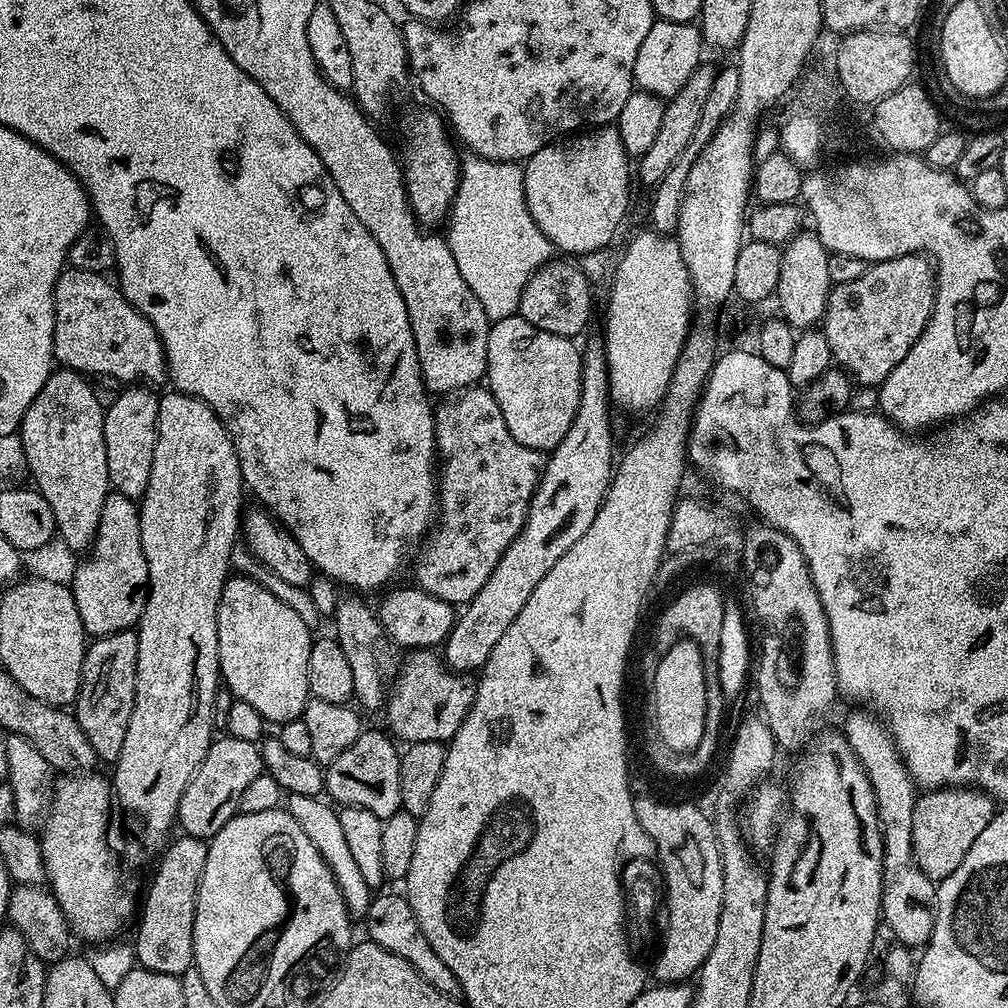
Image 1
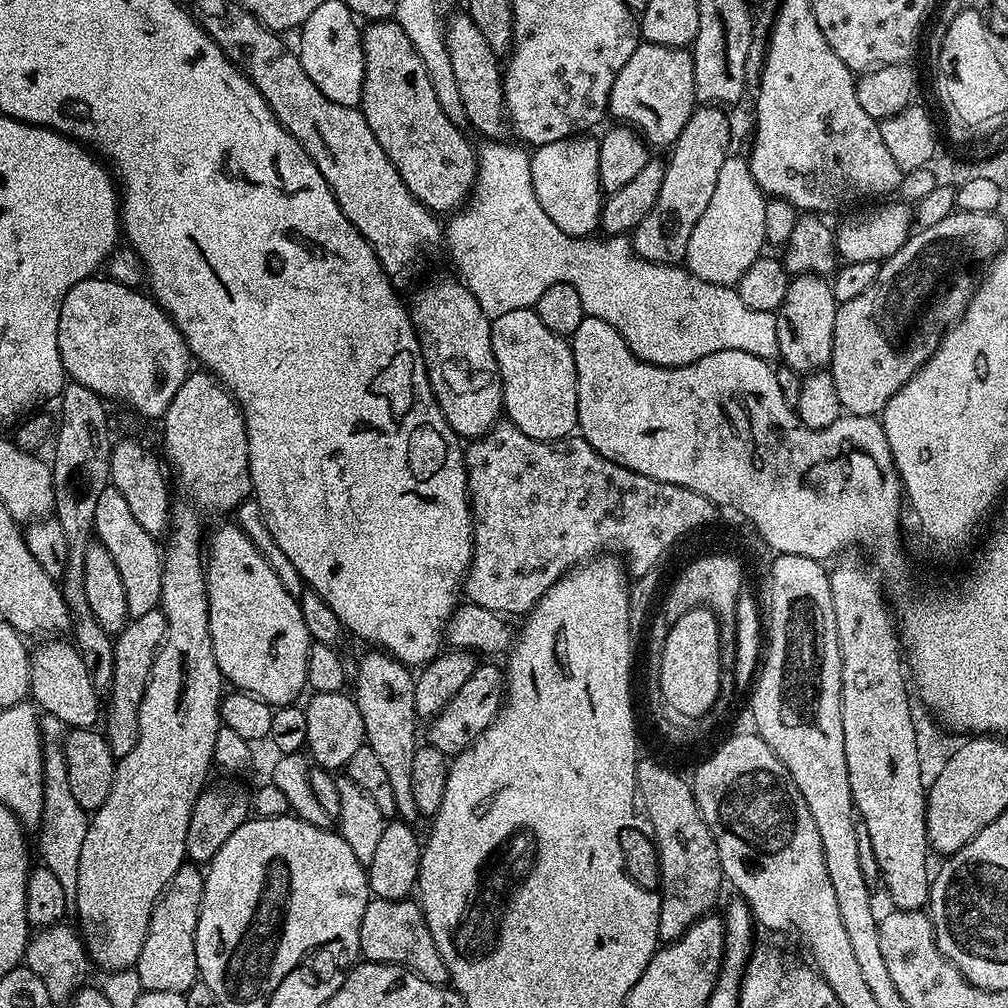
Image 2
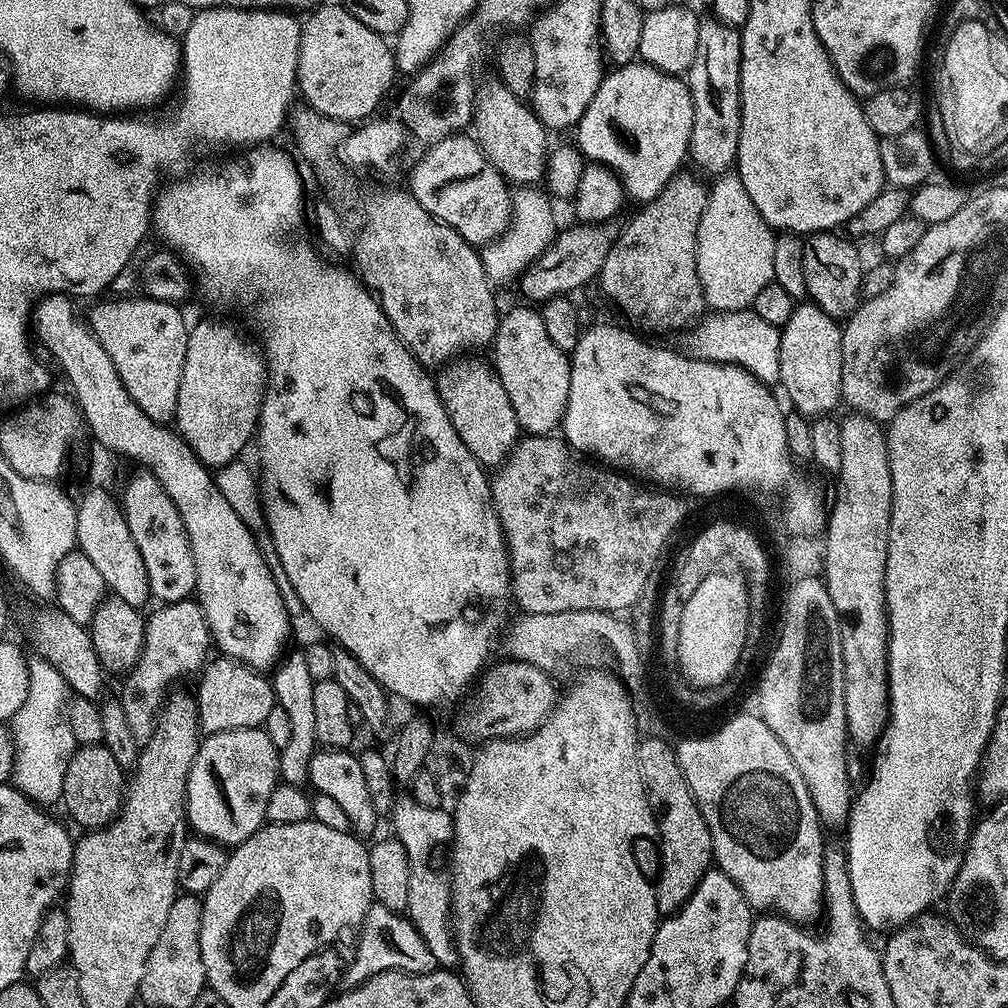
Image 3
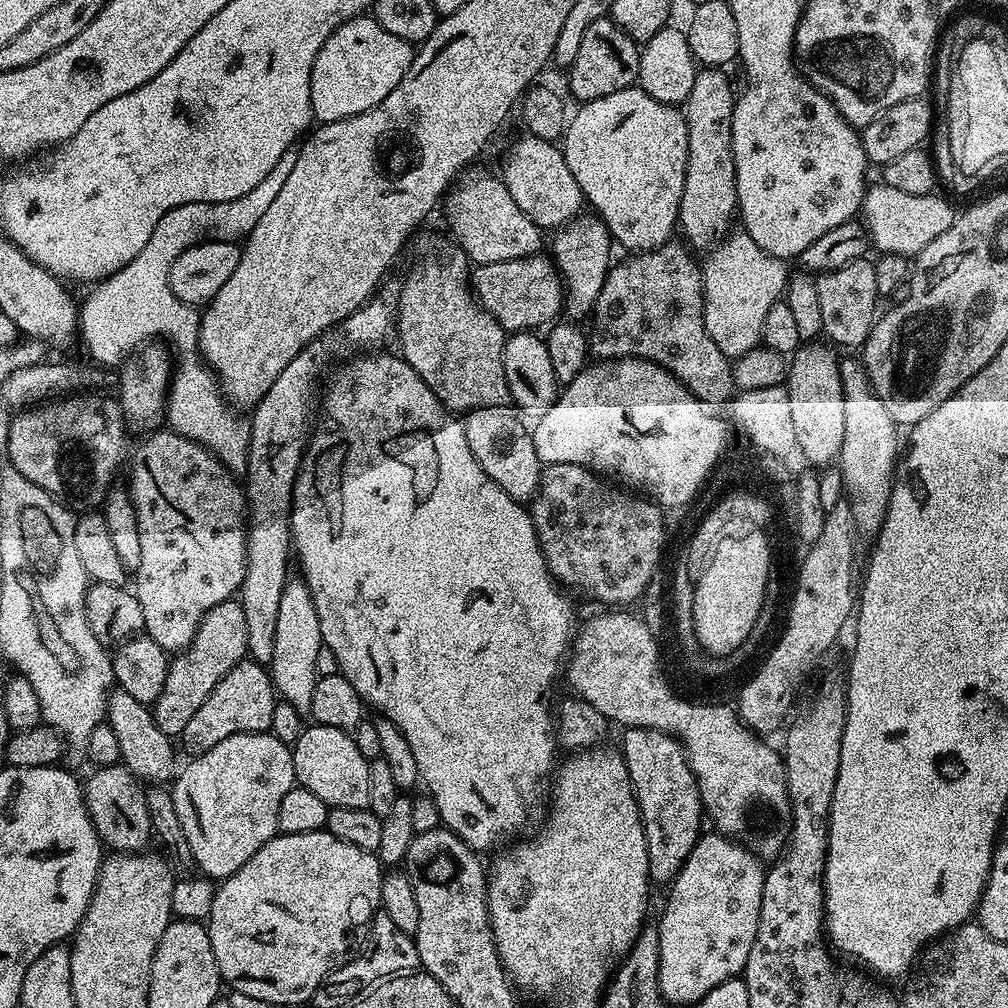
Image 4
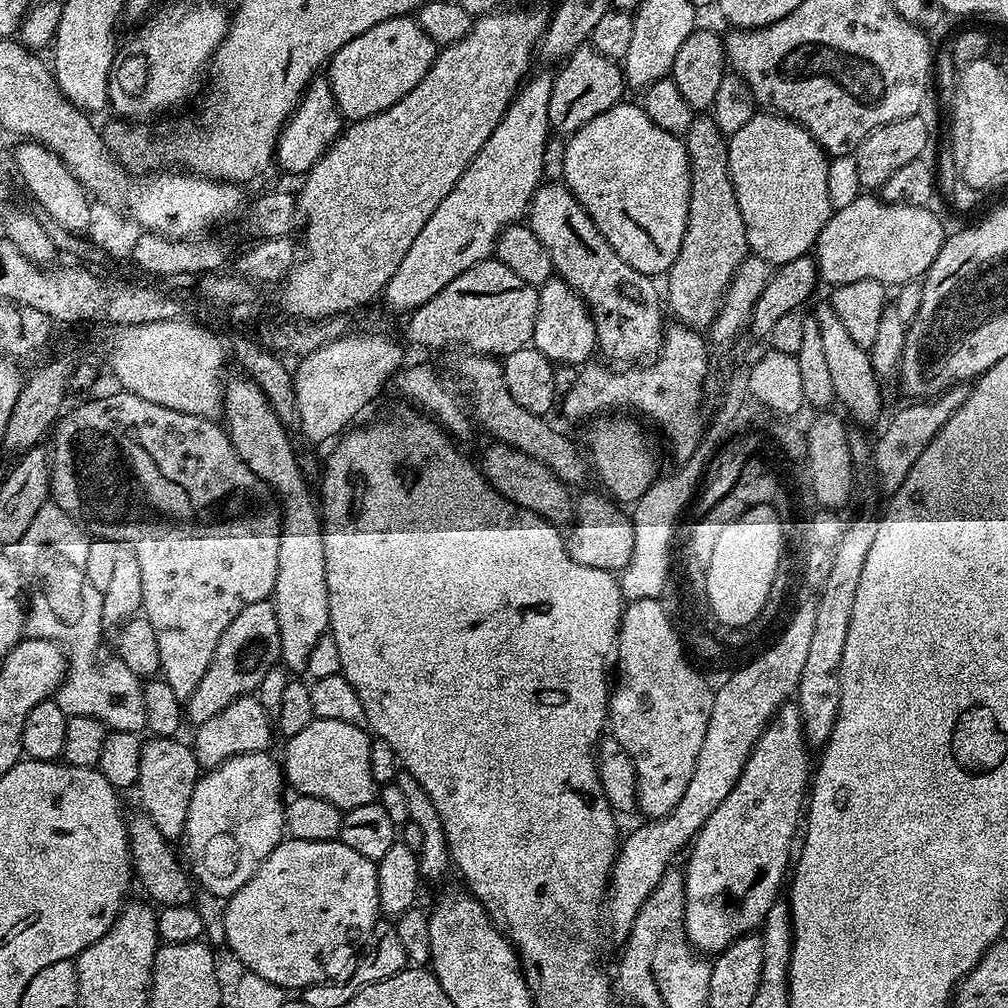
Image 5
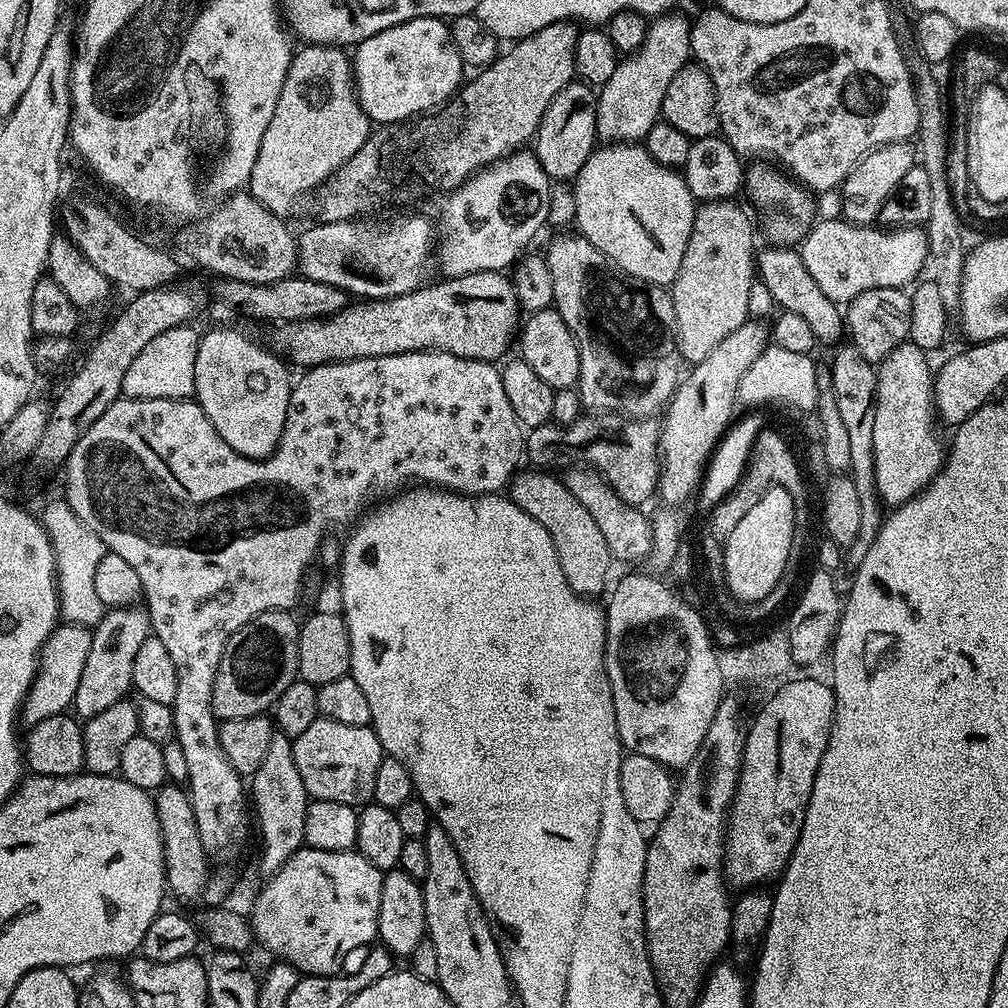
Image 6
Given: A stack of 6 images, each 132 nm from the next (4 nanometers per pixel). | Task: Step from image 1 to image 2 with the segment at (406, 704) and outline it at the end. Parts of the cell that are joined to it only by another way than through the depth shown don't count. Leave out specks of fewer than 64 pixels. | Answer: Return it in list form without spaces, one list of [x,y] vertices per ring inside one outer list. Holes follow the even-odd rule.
[[[477,663],[474,674],[466,678],[462,685],[462,690],[454,694],[454,698],[449,704],[433,716],[427,725],[428,737],[427,743],[434,745],[442,754],[449,758],[455,758],[462,750],[466,750],[494,722],[494,718],[500,712],[500,705],[504,703],[504,693],[506,691],[506,676],[496,664]]]

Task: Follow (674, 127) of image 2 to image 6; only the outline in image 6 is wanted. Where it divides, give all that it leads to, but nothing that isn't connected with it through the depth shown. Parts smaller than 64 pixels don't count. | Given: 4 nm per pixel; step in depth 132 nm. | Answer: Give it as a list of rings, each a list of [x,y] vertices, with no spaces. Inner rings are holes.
[[[636,142],[600,146],[577,174],[574,191],[574,224],[579,235],[585,236],[615,267],[635,280],[661,286],[670,286],[674,282],[678,266],[682,266],[682,254],[686,254],[686,242],[690,242],[690,230],[694,226],[698,207],[692,191],[677,169],[654,162],[647,148]]]

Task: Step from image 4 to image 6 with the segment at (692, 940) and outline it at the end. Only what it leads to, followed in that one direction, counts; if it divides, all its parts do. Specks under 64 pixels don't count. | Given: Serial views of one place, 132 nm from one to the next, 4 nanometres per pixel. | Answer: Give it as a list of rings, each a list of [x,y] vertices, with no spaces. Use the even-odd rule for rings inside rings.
[[[792,680],[789,684],[784,684],[764,705],[760,708],[760,713],[756,716],[756,721],[749,723],[746,728],[744,738],[744,757],[740,763],[740,781],[736,787],[736,793],[732,799],[732,806],[728,809],[728,827],[726,829],[726,839],[724,841],[724,874],[727,883],[733,889],[752,890],[757,886],[764,886],[767,880],[775,881],[783,873],[788,859],[792,857],[792,851],[796,849],[796,843],[800,837],[800,831],[806,818],[806,810],[810,802],[810,794],[814,786],[814,778],[818,774],[818,766],[822,762],[822,754],[826,754],[828,739],[832,733],[832,719],[836,713],[836,694],[832,690],[831,683],[820,680]]]

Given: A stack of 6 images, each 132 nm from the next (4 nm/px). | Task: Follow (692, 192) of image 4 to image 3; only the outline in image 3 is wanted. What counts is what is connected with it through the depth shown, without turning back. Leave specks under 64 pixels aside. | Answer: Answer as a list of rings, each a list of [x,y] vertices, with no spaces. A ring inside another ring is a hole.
[[[704,18],[698,30],[698,50],[686,73],[694,102],[694,126],[688,150],[696,163],[712,178],[727,173],[735,165],[740,137],[740,32],[713,19]]]

